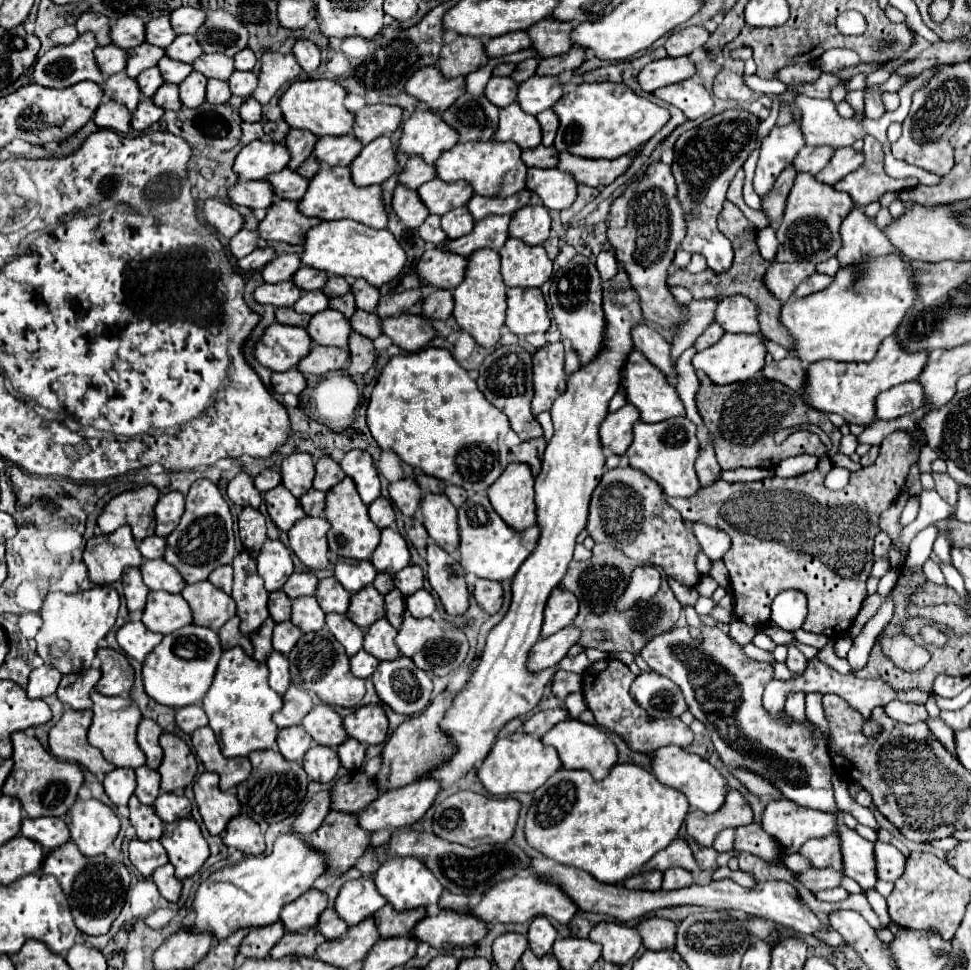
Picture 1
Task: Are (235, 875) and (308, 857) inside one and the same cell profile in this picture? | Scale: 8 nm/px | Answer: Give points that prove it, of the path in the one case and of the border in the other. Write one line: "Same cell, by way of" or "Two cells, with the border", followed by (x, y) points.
Same cell, by way of (236, 880), (284, 871), (303, 867)

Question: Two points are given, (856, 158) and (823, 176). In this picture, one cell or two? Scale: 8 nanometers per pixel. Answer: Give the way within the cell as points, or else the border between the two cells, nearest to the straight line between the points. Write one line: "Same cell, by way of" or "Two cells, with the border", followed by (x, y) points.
Same cell, by way of (840, 170)

